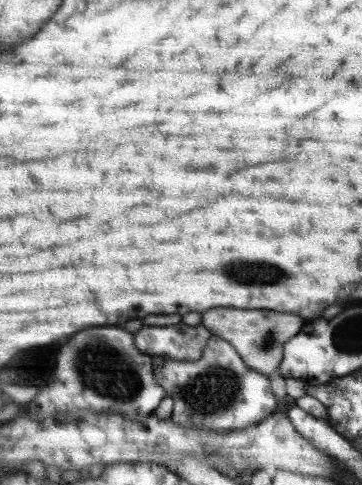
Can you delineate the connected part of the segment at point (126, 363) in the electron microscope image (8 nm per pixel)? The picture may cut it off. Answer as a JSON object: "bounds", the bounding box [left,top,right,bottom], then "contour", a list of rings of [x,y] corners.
{"bounds":[26,327,167,422],"contour":[[[90,327],[80,331],[60,347],[56,361],[56,373],[48,381],[48,389],[38,389],[32,401],[26,404],[28,415],[34,418],[50,418],[56,414],[84,418],[98,412],[111,412],[144,422],[167,396],[158,384],[156,373],[152,373],[152,357],[138,353],[132,335],[118,327]]]}

